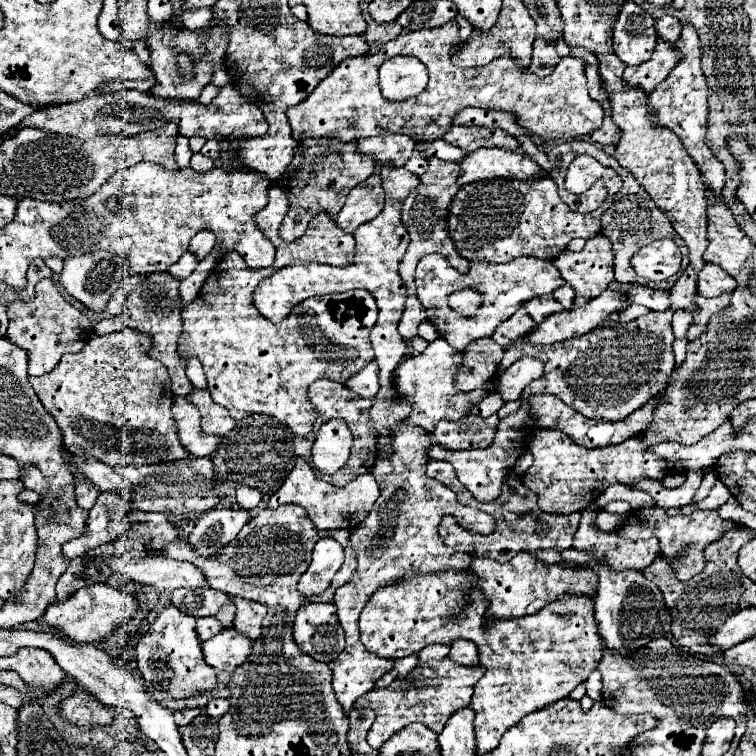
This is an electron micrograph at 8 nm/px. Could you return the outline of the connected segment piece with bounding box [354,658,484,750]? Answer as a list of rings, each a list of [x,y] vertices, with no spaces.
[[[444,658],[440,662],[418,664],[416,668],[412,668],[412,672],[408,672],[408,676],[396,678],[390,686],[366,692],[364,696],[360,696],[360,700],[356,700],[354,708],[372,708],[376,712],[376,722],[367,734],[368,744],[378,750],[392,734],[398,732],[398,728],[404,728],[412,722],[421,722],[432,732],[440,734],[448,718],[470,704],[474,686],[482,676],[484,666],[480,664],[462,666],[450,658]]]

